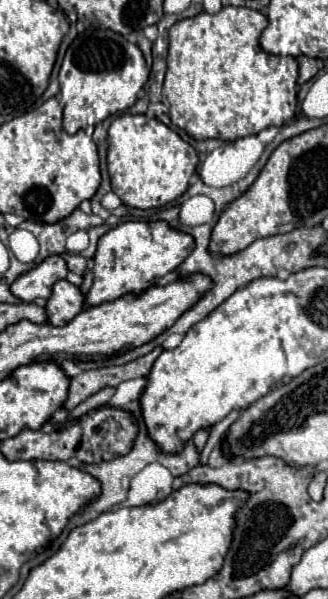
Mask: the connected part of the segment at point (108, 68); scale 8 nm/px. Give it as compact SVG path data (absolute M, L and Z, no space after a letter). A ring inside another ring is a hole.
M111 30L83 32L67 48L59 71L60 92L57 100L63 106L63 128L75 134L87 124L94 126L107 116L121 112L137 102L137 94L147 82L149 68L141 50Z

